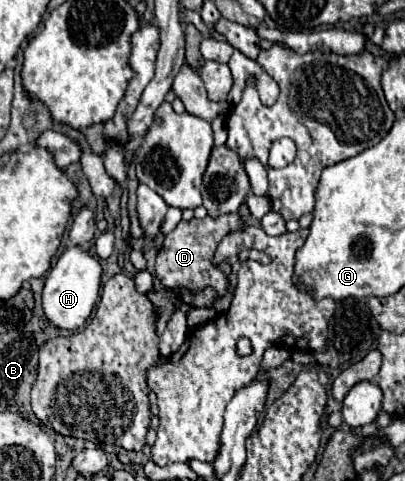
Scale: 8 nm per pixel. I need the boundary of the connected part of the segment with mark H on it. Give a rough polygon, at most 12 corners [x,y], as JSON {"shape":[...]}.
{"shape":[[69,247],[49,271],[43,311],[73,331],[99,297],[101,265]]}

